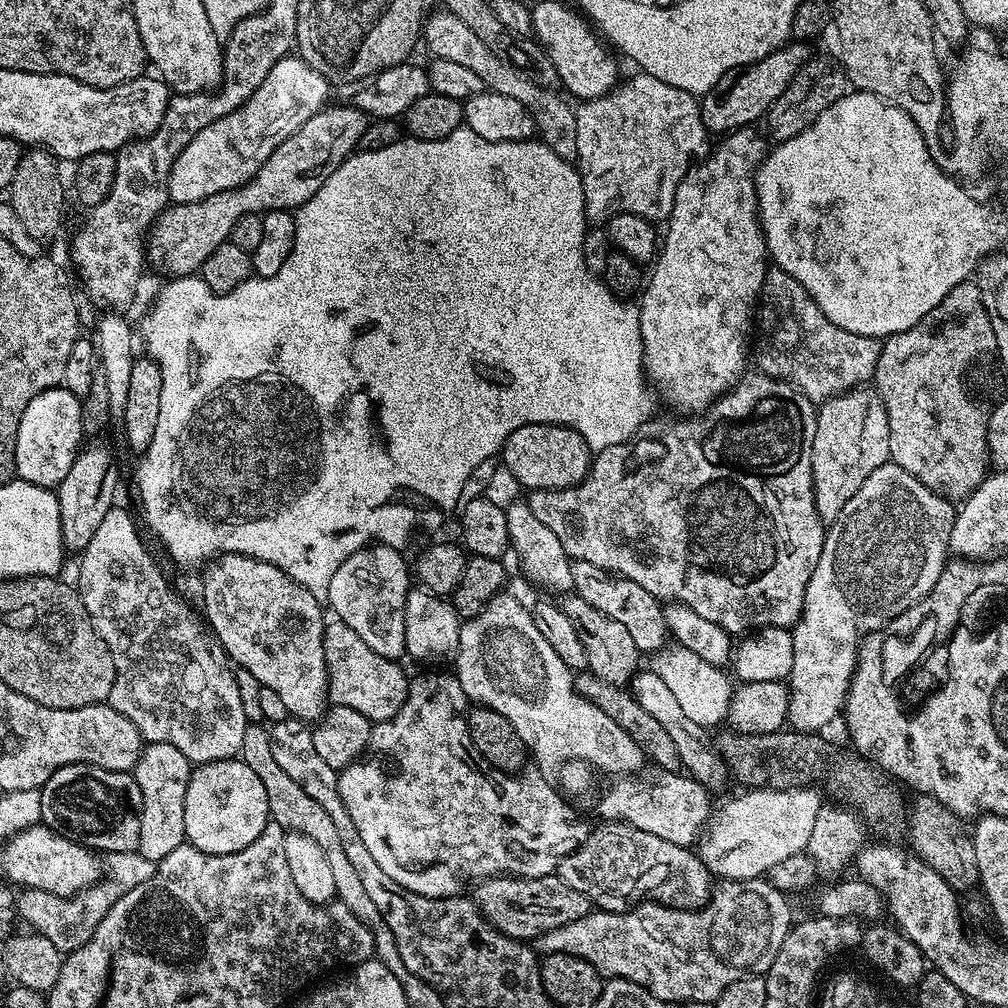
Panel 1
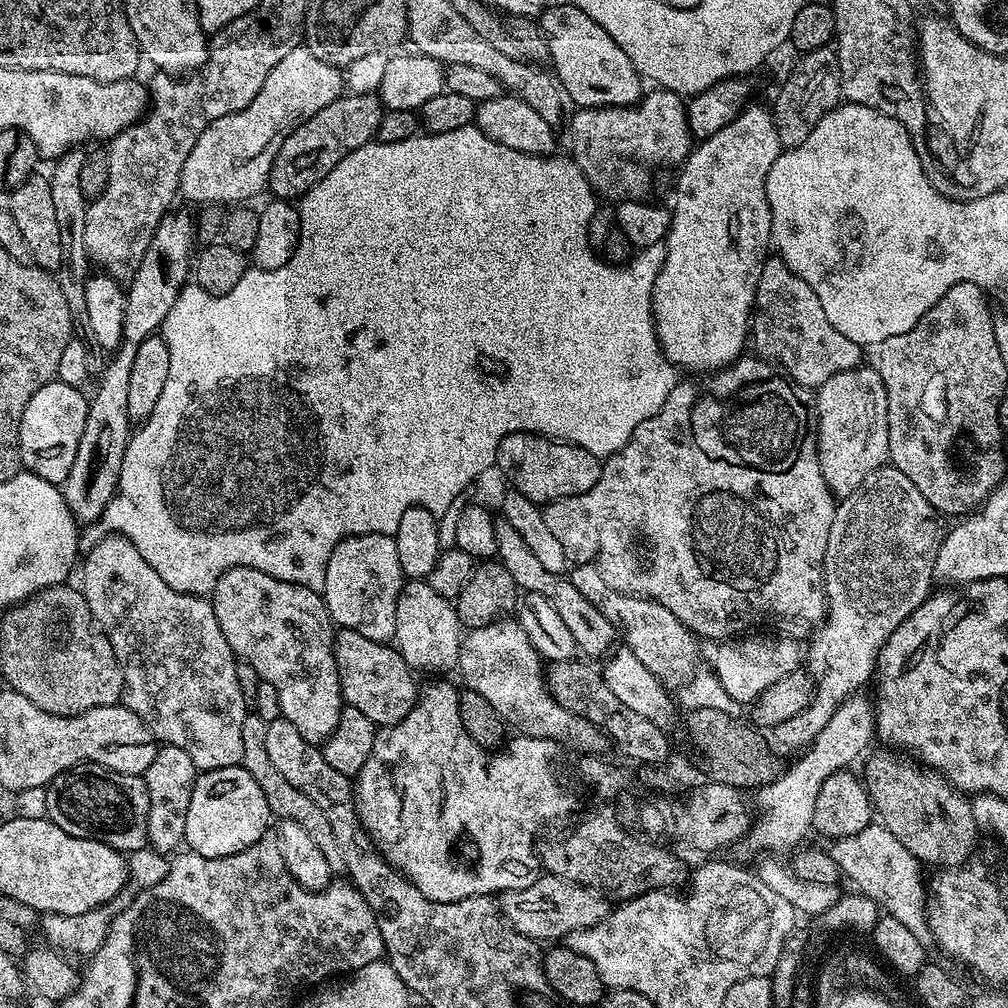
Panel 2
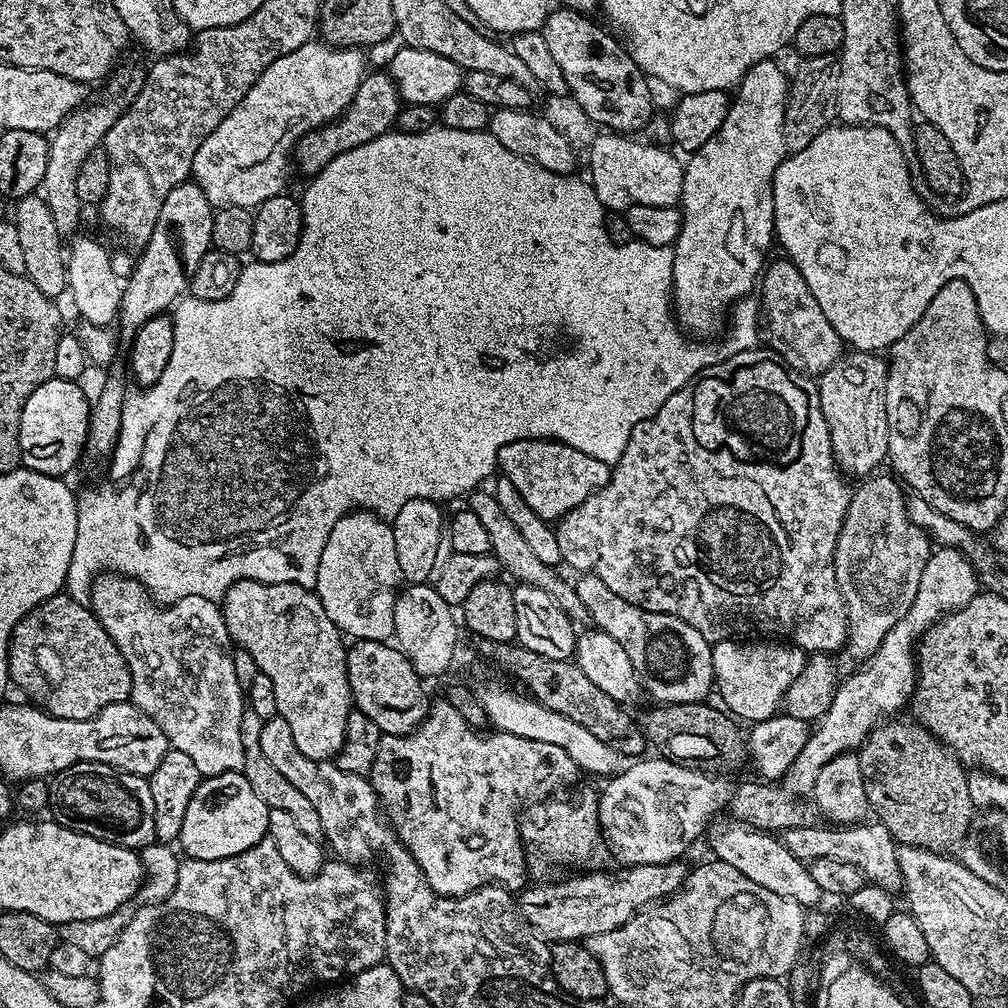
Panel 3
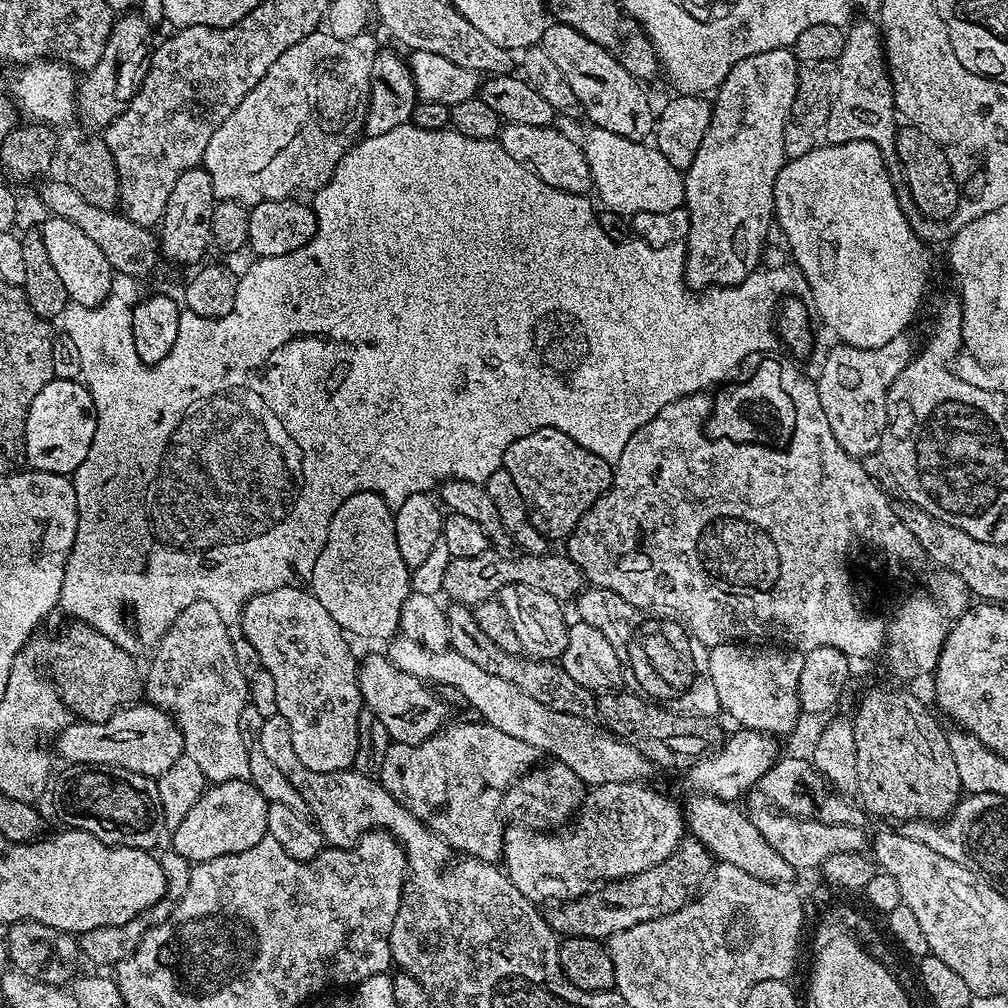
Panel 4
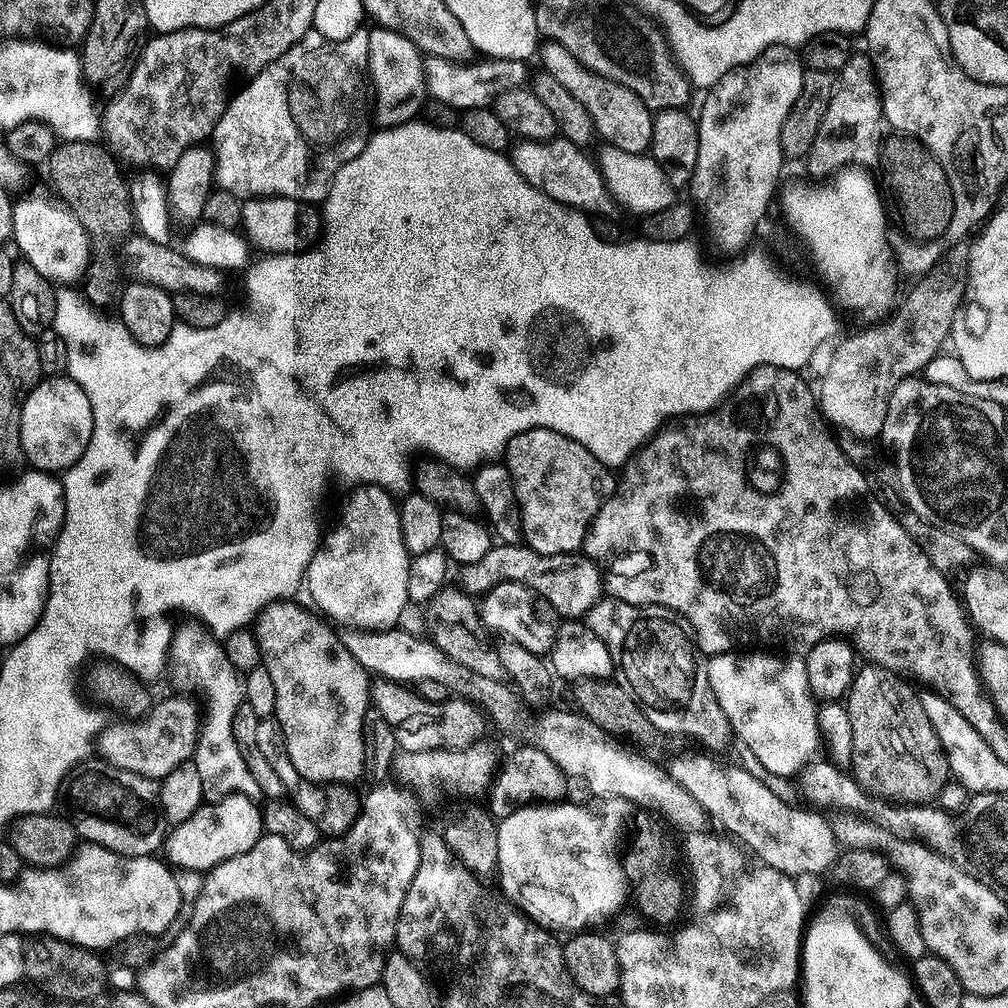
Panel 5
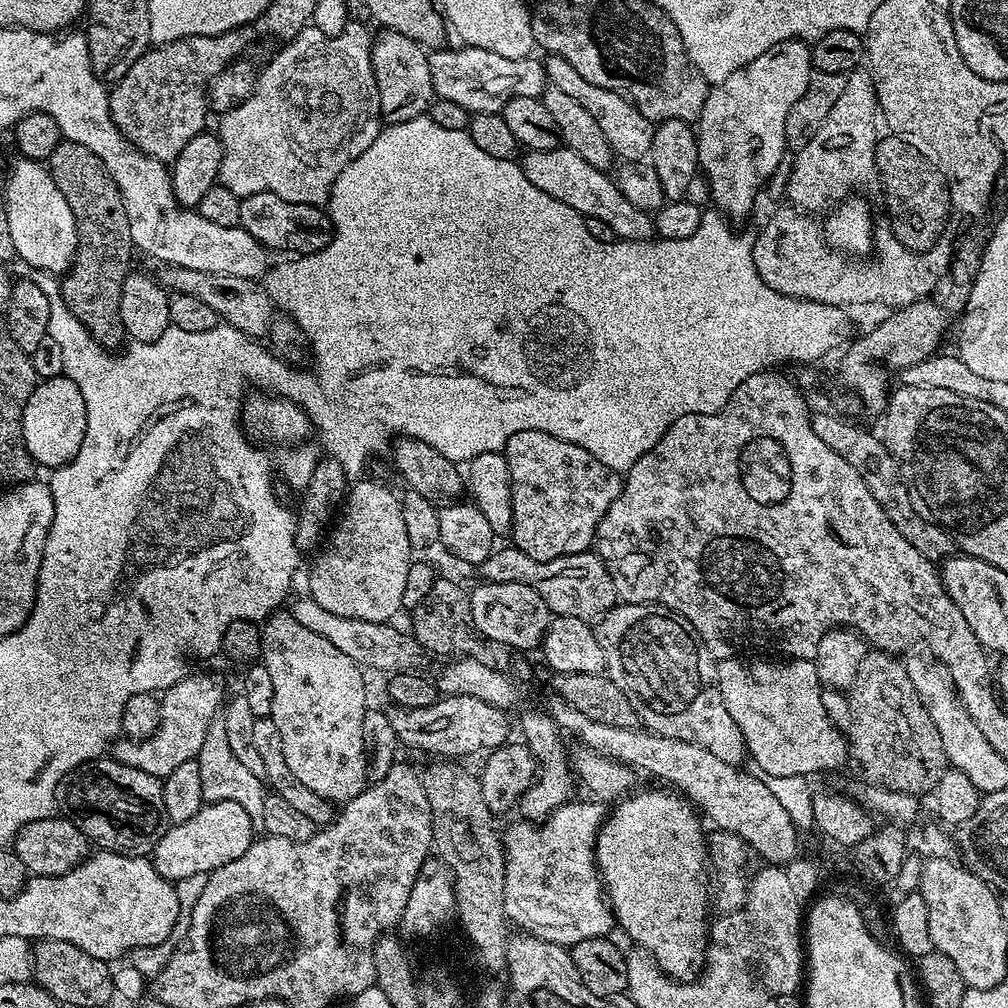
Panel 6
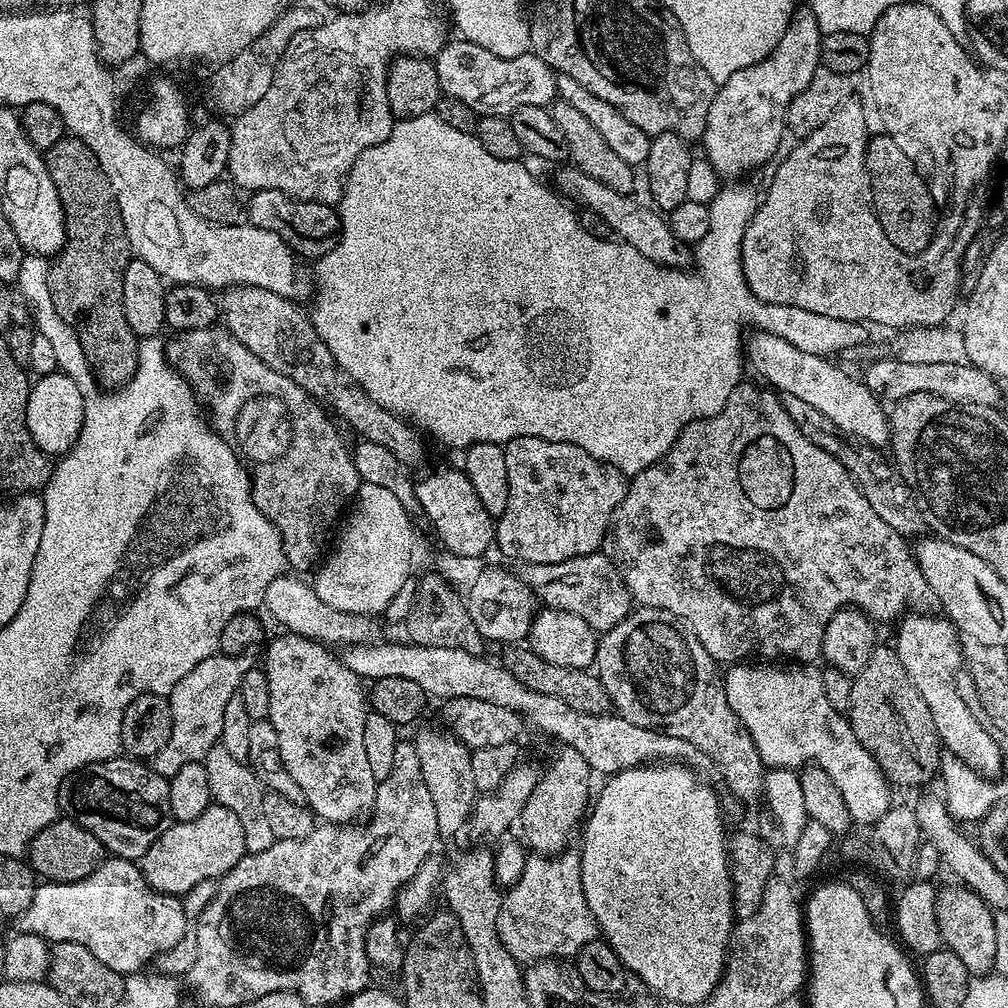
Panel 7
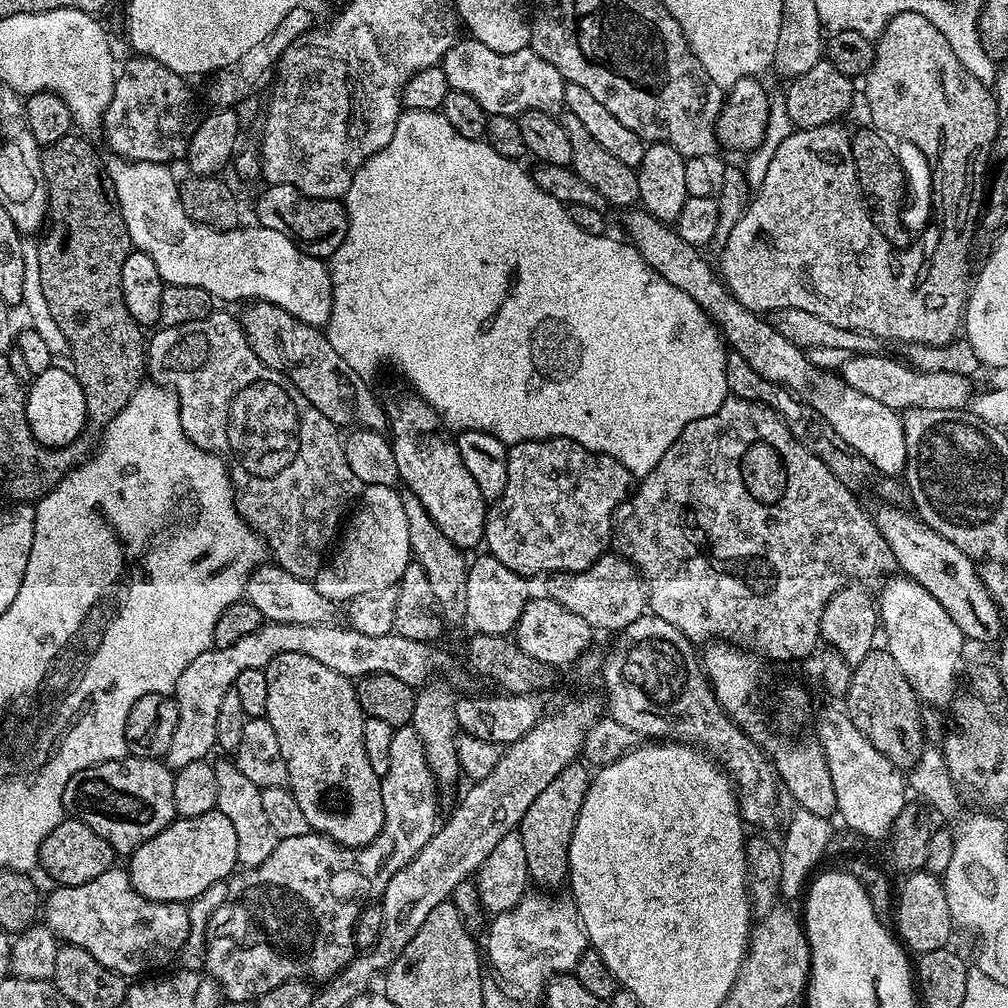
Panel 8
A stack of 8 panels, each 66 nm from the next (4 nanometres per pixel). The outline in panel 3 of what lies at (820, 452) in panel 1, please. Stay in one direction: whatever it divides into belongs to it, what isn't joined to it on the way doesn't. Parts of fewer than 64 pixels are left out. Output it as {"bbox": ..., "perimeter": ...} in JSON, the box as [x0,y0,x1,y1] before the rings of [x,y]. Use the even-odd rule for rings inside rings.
{"bbox":[818,350,888,477],"perimeter":[[[855,350],[841,355],[818,377],[820,405],[828,423],[836,466],[849,477],[867,477],[888,459],[887,377],[888,362],[883,355]]]}

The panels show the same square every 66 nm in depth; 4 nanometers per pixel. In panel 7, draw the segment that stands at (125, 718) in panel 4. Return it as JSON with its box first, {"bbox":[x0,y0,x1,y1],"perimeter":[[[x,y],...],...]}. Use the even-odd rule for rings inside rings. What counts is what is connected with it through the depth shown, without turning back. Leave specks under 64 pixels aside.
{"bbox":[150,654,254,777],"perimeter":[[[217,654],[198,662],[186,678],[182,678],[167,693],[169,702],[170,736],[155,756],[151,757],[150,767],[158,774],[172,777],[182,770],[182,766],[190,766],[190,762],[203,762],[206,754],[220,744],[222,734],[223,714],[231,696],[238,692],[242,677],[246,670],[254,667],[251,655],[225,656]]]}

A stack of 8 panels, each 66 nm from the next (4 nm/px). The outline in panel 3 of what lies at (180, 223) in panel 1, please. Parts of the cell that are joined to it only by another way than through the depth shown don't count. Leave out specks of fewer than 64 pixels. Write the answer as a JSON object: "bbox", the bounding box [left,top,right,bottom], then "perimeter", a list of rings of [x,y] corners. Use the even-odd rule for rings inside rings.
{"bbox":[294,71,401,177],"perimeter":[[[369,71],[365,75],[364,81],[358,86],[350,106],[341,116],[333,120],[332,123],[325,124],[323,128],[315,128],[312,132],[307,132],[302,139],[296,141],[294,149],[295,167],[297,164],[305,172],[305,177],[315,176],[338,154],[342,154],[346,150],[354,150],[374,138],[393,131],[401,107],[400,92],[387,71]]]}

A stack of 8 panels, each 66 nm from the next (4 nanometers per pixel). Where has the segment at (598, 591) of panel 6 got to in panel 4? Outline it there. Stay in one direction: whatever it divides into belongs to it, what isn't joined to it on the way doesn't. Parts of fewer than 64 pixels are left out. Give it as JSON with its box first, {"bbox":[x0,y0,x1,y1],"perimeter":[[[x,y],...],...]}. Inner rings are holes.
{"bbox":[442,550,586,606],"perimeter":[[[489,550],[474,558],[451,558],[449,566],[446,567],[445,577],[442,579],[443,595],[448,595],[452,604],[475,606],[499,597],[504,587],[521,583],[522,586],[544,591],[558,601],[572,602],[586,587],[584,571],[567,554],[560,556],[520,554],[516,555],[517,557],[508,555],[512,554]]]}

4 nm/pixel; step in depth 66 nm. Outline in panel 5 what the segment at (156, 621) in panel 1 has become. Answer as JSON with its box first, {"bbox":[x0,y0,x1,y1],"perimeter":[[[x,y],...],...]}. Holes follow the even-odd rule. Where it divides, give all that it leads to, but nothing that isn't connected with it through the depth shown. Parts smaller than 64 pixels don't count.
{"bbox":[170,623,259,798],"perimeter":[[[192,623],[196,624],[184,624],[181,628],[179,625],[173,631],[170,649],[170,672],[172,668],[173,678],[185,688],[185,693],[201,692],[204,695],[199,735],[191,763],[198,766],[198,775],[209,797],[219,798],[229,794],[259,797],[258,782],[254,782],[253,775],[247,769],[234,736],[234,714],[244,703],[241,673],[231,665],[223,643],[203,623]]]}

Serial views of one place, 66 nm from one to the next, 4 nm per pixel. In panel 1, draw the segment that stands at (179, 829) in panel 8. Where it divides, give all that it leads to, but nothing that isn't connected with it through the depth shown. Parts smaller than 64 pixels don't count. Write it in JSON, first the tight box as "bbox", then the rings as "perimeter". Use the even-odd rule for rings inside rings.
{"bbox":[184,758,270,854],"perimeter":[[[241,758],[195,765],[186,786],[184,813],[185,841],[206,854],[232,854],[242,850],[270,823],[266,790],[258,782],[258,774]]]}

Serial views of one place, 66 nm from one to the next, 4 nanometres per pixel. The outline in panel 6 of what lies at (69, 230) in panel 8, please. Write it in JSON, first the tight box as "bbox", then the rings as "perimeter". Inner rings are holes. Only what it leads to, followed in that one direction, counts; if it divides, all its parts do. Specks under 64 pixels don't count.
{"bbox":[46,139,134,338],"perimeter":[[[61,139],[54,154],[50,154],[46,167],[52,173],[58,190],[62,190],[62,198],[66,198],[66,202],[70,202],[70,210],[74,210],[81,245],[85,249],[88,247],[92,255],[77,255],[63,277],[64,301],[87,324],[93,336],[104,338],[107,332],[117,331],[122,282],[130,271],[128,255],[134,252],[130,218],[126,214],[124,199],[98,154],[86,150],[86,146],[78,142]]]}

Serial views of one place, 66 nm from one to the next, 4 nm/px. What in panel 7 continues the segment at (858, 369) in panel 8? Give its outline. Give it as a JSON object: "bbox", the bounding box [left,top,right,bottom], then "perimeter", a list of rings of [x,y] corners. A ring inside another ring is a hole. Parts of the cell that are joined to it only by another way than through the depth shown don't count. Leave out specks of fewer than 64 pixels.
{"bbox":[862,358,996,405],"perimeter":[[[879,358],[871,361],[862,373],[864,385],[881,401],[895,402],[910,394],[934,394],[938,398],[946,398],[955,404],[986,404],[995,405],[996,377],[972,364],[954,365],[953,363],[907,363]]]}

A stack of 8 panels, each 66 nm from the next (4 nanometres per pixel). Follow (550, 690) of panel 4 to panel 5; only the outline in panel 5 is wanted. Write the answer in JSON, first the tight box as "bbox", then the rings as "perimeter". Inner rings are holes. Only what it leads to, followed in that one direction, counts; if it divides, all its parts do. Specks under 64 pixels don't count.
{"bbox":[426,587,505,679],"perimeter":[[[443,587],[440,592],[434,594],[432,600],[427,602],[426,609],[428,609],[428,626],[432,630],[430,639],[433,644],[438,645],[459,664],[466,666],[466,670],[474,670],[474,674],[482,674],[482,678],[505,679],[497,645],[492,645],[492,640],[488,637],[490,632],[481,620],[477,601],[463,588]]]}

